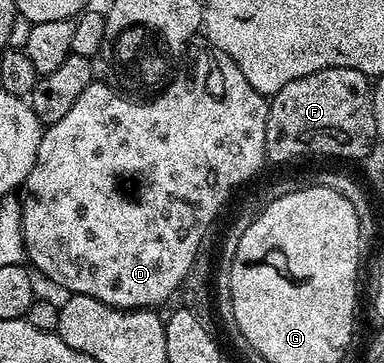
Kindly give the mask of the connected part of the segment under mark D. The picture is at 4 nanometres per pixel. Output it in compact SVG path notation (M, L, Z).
M204 46L193 52L190 53L181 74L176 75L162 89L164 92L156 100L147 100L142 104L139 101L142 99L132 98L116 90L110 83L107 85L92 82L85 86L85 90L81 90L77 102L73 102L73 107L67 111L65 118L61 118L61 122L53 122L44 127L41 146L37 150L37 162L33 162L33 170L29 170L26 185L22 189L23 245L27 248L26 259L29 264L31 260L30 267L36 273L39 271L41 275L48 276L53 283L68 288L66 290L68 293L97 298L109 306L124 310L158 309L160 307L158 304L165 303L171 295L174 297L180 291L183 280L193 266L193 258L204 247L203 235L206 234L207 227L214 222L215 215L222 210L223 203L231 196L231 191L238 184L245 183L250 176L257 175L259 167L265 164L268 97L253 90L253 86L249 86L245 74L241 74L237 62L233 62L229 54L210 46Z

